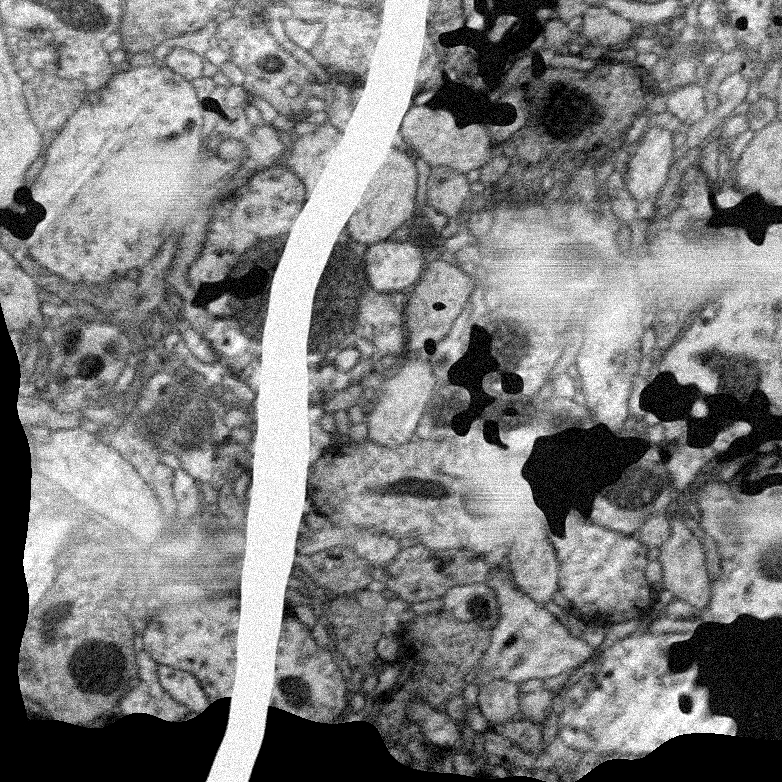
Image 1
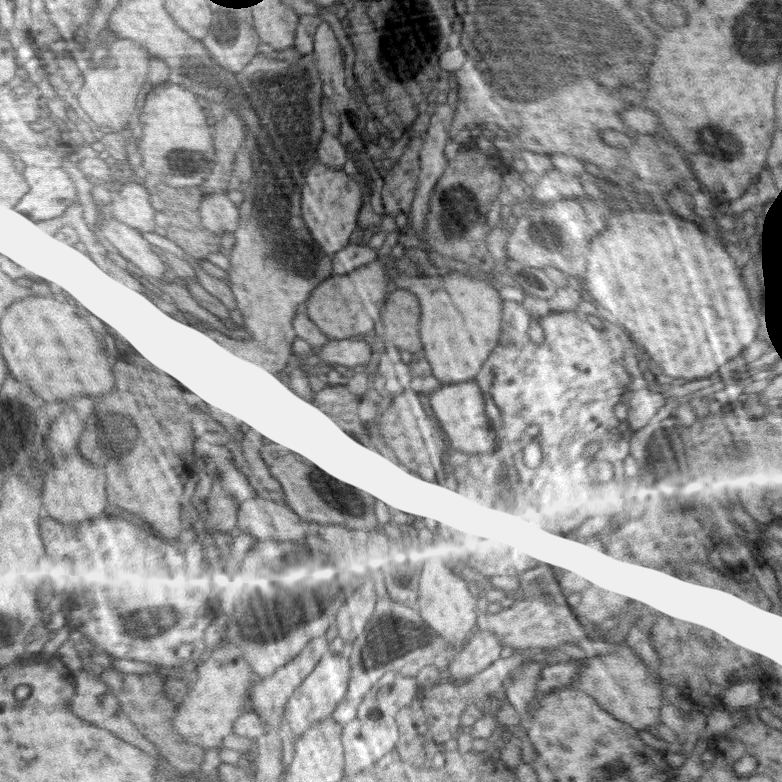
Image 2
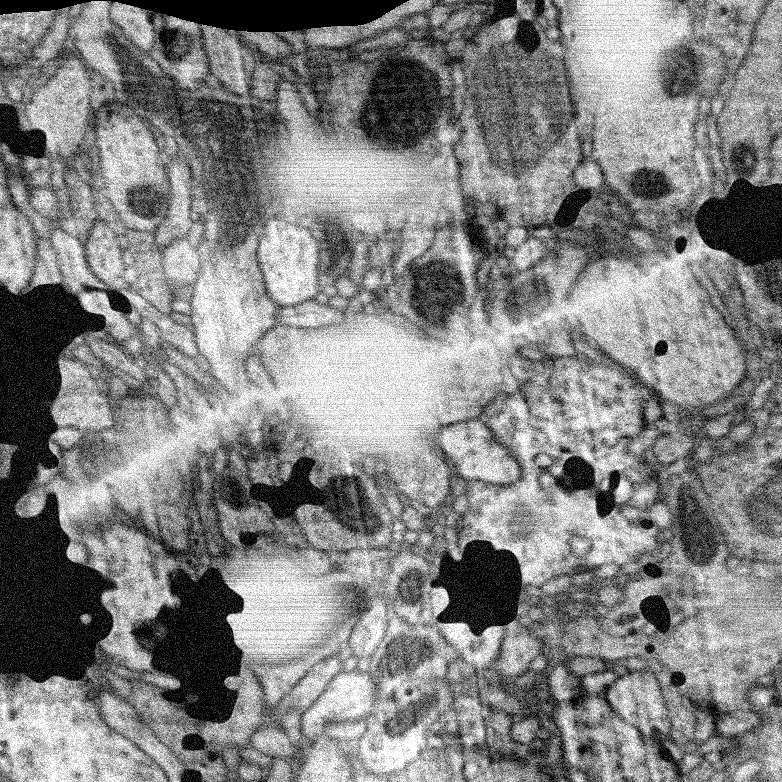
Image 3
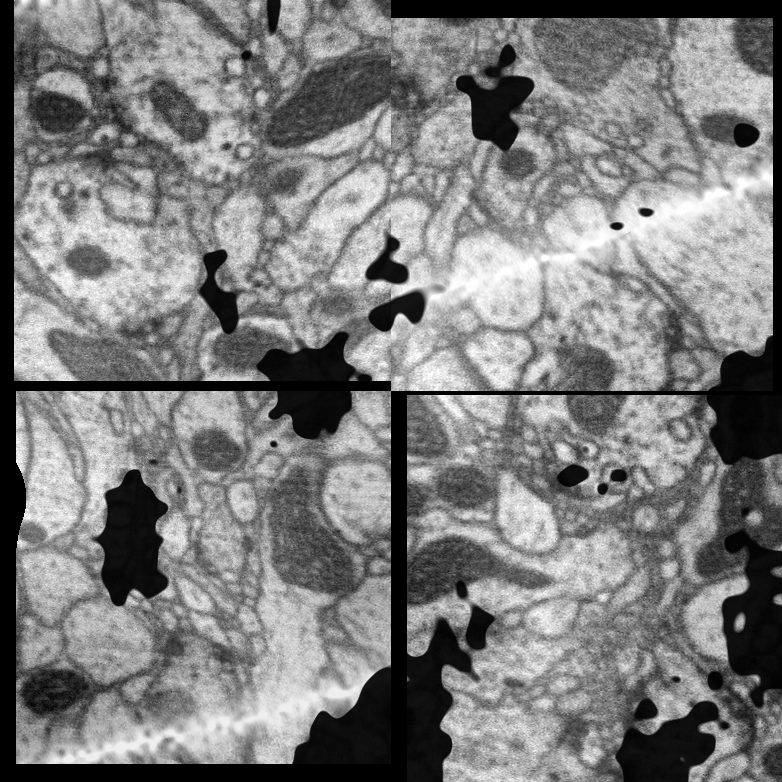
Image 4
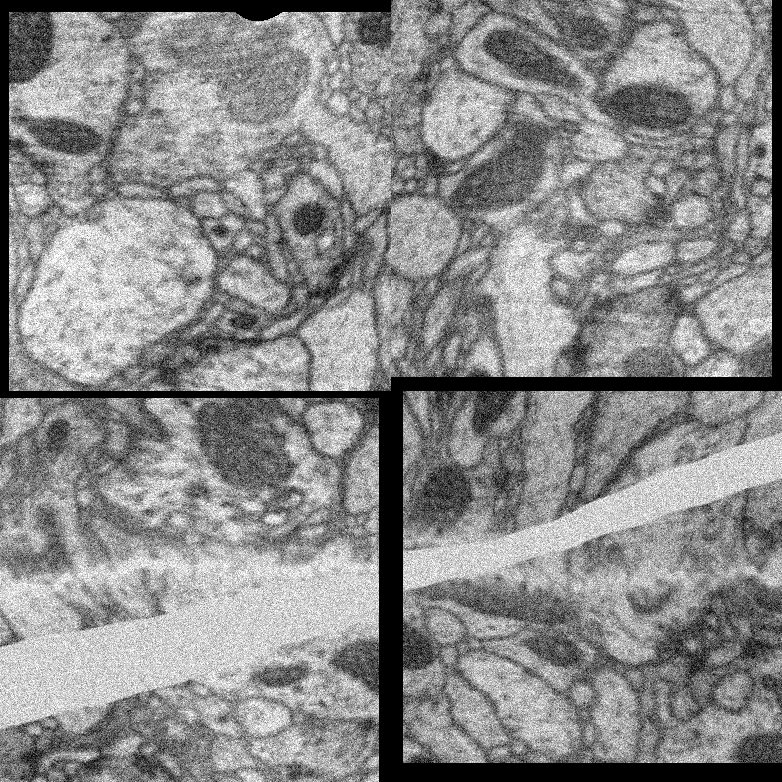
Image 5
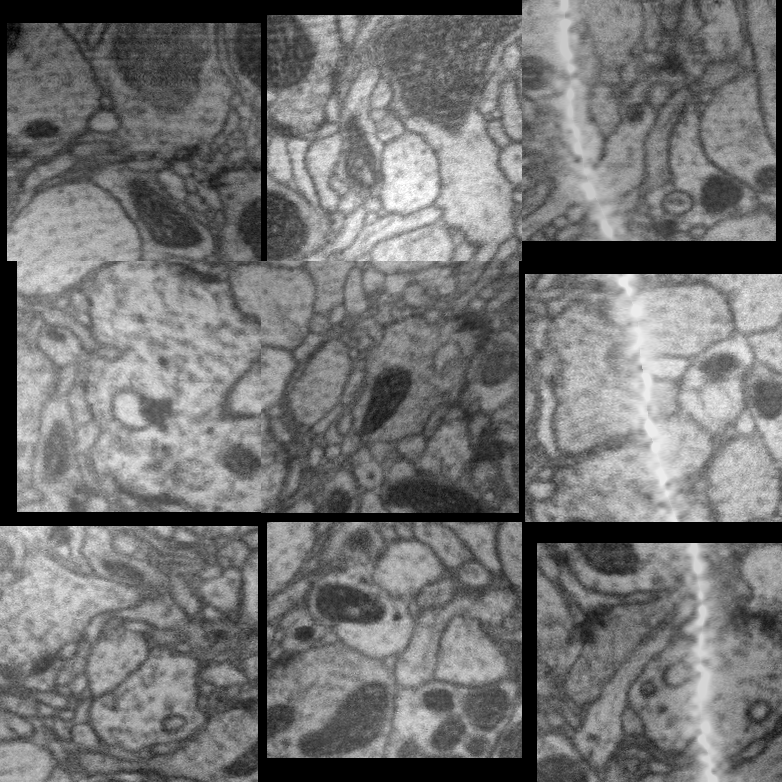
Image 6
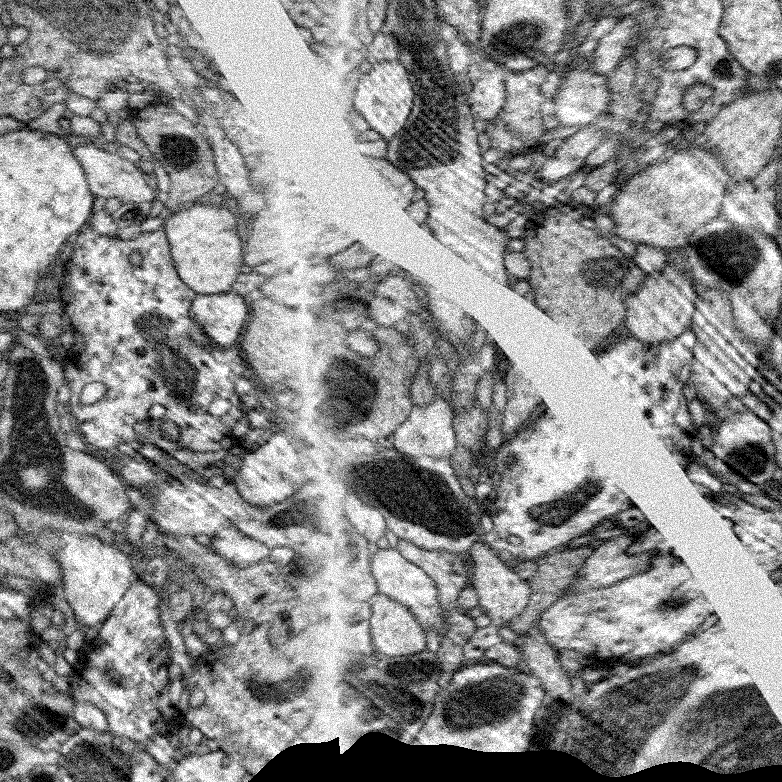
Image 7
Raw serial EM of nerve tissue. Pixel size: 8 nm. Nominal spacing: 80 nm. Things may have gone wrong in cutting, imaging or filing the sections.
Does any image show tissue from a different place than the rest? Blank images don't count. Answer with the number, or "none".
none

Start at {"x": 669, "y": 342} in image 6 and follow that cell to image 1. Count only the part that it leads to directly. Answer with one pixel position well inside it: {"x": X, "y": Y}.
{"x": 779, "y": 167}

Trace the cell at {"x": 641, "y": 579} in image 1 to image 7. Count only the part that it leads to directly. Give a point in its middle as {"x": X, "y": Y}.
{"x": 396, "y": 578}

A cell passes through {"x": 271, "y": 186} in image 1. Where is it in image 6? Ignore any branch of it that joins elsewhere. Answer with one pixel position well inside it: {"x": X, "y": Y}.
{"x": 168, "y": 320}

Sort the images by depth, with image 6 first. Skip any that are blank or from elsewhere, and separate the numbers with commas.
6, 3, 2, 7, 4, 5, 1

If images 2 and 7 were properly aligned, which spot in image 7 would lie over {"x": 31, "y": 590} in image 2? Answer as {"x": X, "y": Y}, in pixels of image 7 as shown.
{"x": 722, "y": 431}

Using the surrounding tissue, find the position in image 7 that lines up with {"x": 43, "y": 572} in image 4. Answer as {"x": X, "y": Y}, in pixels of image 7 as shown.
{"x": 763, "y": 110}

